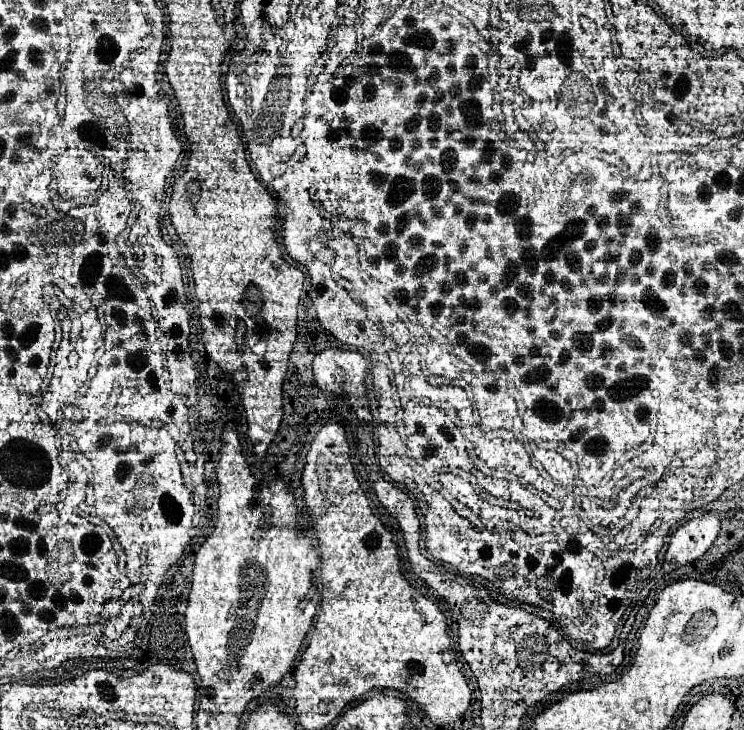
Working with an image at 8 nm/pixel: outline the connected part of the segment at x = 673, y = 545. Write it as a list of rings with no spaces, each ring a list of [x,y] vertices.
[[[707,513],[701,519],[691,519],[671,535],[665,559],[677,565],[693,563],[713,545],[717,533],[719,533],[719,519],[713,513]]]

